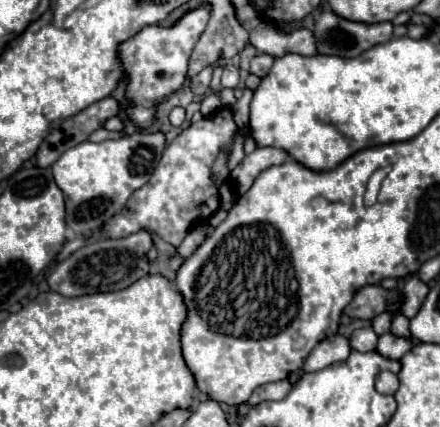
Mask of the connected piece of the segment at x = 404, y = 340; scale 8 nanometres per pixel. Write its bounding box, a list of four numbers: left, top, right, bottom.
[377,331,413,359]

